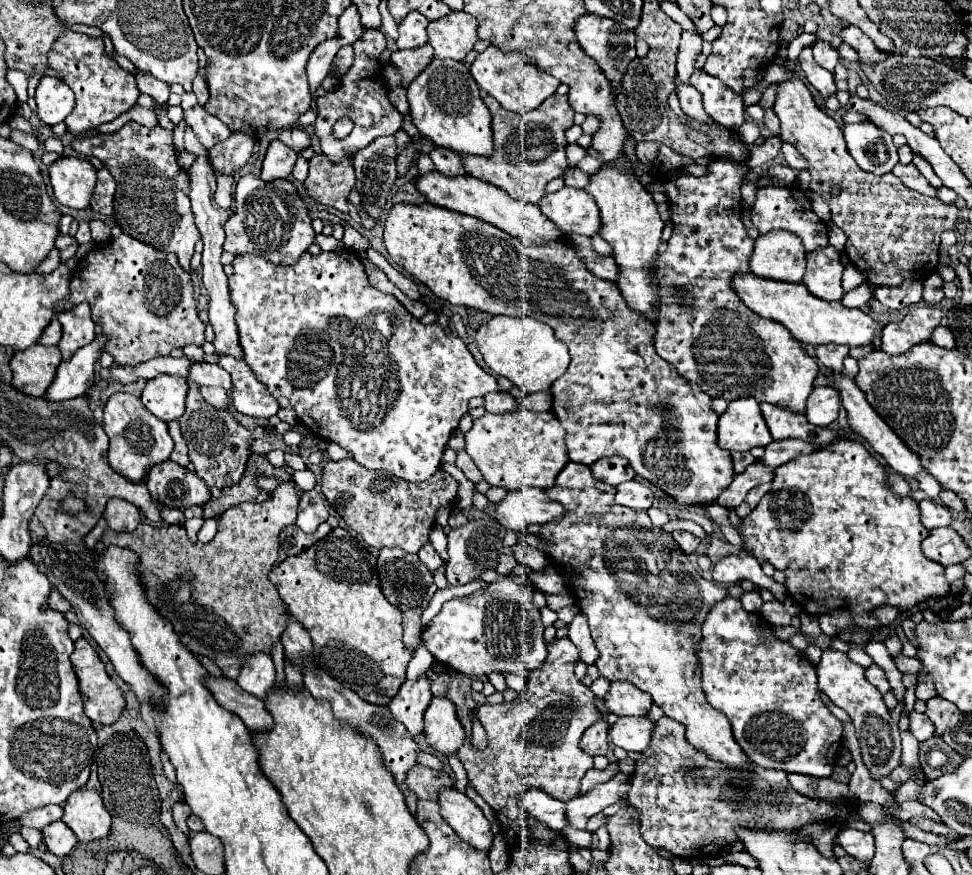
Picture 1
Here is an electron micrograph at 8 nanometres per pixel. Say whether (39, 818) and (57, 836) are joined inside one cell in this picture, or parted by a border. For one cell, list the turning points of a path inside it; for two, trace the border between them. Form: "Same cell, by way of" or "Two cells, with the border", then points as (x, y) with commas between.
Two cells, with the border (41, 830), (42, 828), (44, 828), (44, 826), (48, 826), (48, 824), (52, 824), (52, 822), (57, 822), (58, 820), (62, 819)

